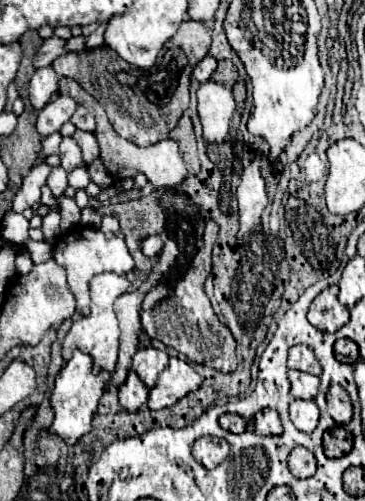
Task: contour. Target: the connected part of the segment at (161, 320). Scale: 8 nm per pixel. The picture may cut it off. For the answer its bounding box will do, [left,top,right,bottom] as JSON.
[141,237,237,371]

